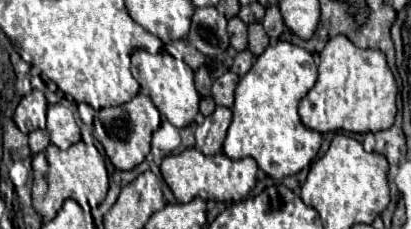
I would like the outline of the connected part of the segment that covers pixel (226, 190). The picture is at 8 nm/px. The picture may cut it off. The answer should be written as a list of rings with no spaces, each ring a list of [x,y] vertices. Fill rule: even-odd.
[[[191,147],[179,155],[167,155],[161,163],[161,175],[179,203],[189,203],[195,197],[201,197],[205,201],[215,199],[237,203],[243,197],[247,197],[247,193],[255,187],[257,163],[253,161],[253,157],[229,159],[225,157],[225,153],[205,157],[201,151]]]

